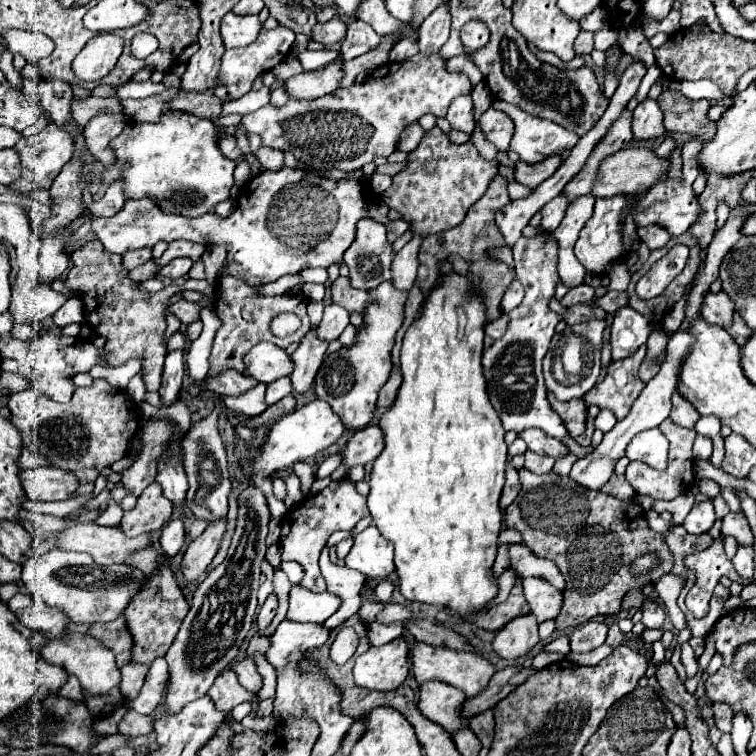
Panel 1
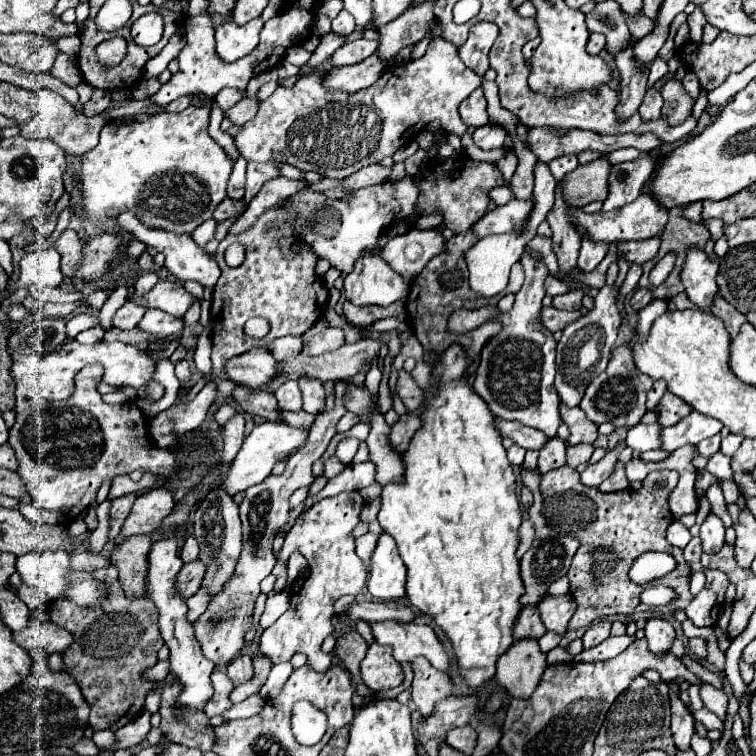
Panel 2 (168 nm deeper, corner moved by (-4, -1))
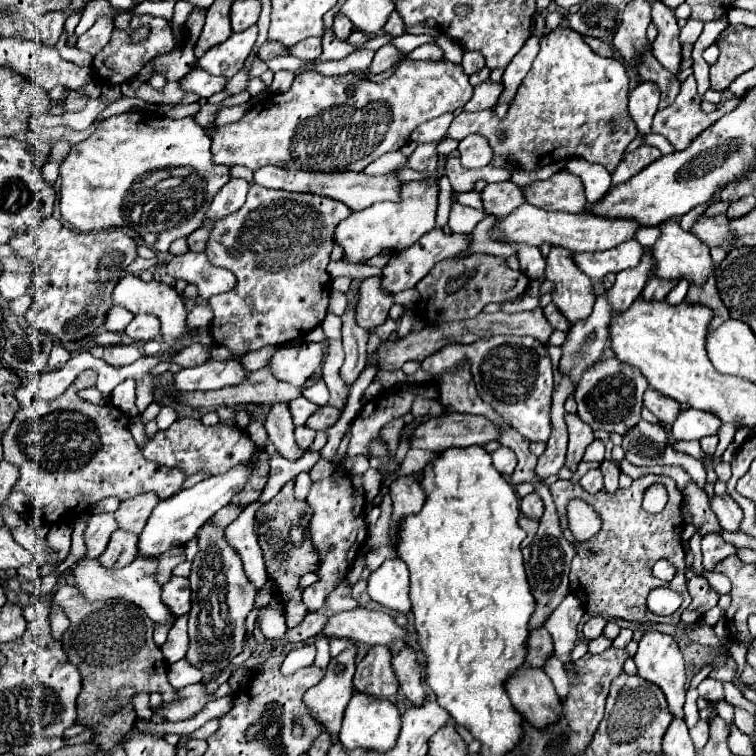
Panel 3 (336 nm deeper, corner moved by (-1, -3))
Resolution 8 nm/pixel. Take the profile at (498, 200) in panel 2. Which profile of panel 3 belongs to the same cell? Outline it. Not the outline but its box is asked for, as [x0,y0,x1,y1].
[458,190,484,210]

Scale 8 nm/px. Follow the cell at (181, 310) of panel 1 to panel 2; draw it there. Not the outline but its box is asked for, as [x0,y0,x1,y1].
[137,310,183,338]

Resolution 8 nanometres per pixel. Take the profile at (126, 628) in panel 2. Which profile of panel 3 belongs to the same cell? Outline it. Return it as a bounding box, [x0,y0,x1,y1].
[52,584,176,752]

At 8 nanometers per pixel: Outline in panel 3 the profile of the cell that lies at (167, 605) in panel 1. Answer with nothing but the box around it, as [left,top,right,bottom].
[98,530,138,570]

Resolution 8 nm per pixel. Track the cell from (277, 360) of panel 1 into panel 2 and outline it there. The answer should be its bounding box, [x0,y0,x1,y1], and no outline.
[223,348,277,388]

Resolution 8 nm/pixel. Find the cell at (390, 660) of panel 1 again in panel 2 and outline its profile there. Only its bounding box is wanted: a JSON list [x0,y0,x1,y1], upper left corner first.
[361,642,403,692]

